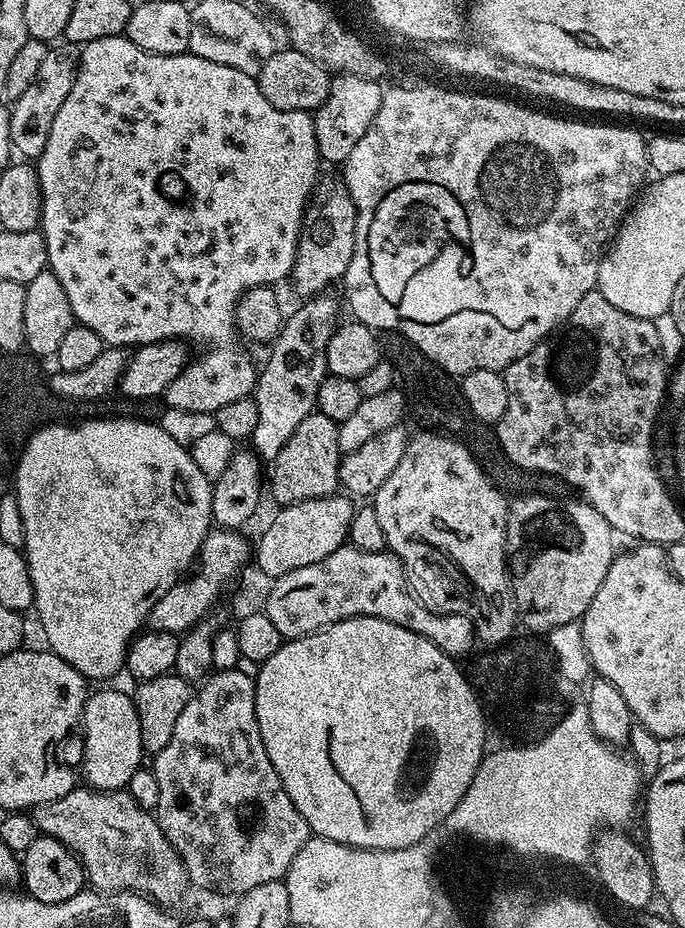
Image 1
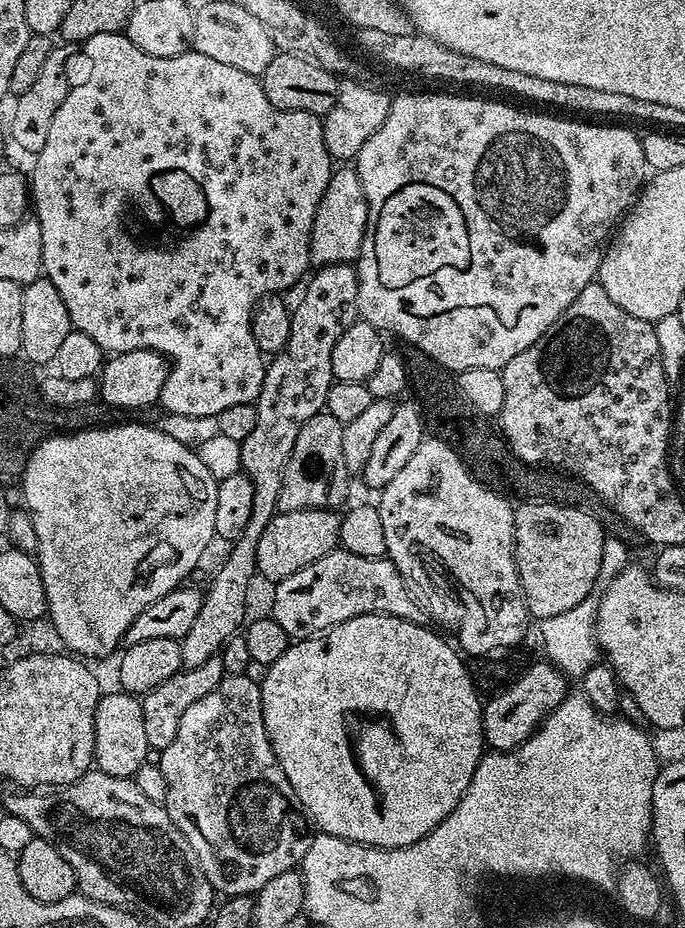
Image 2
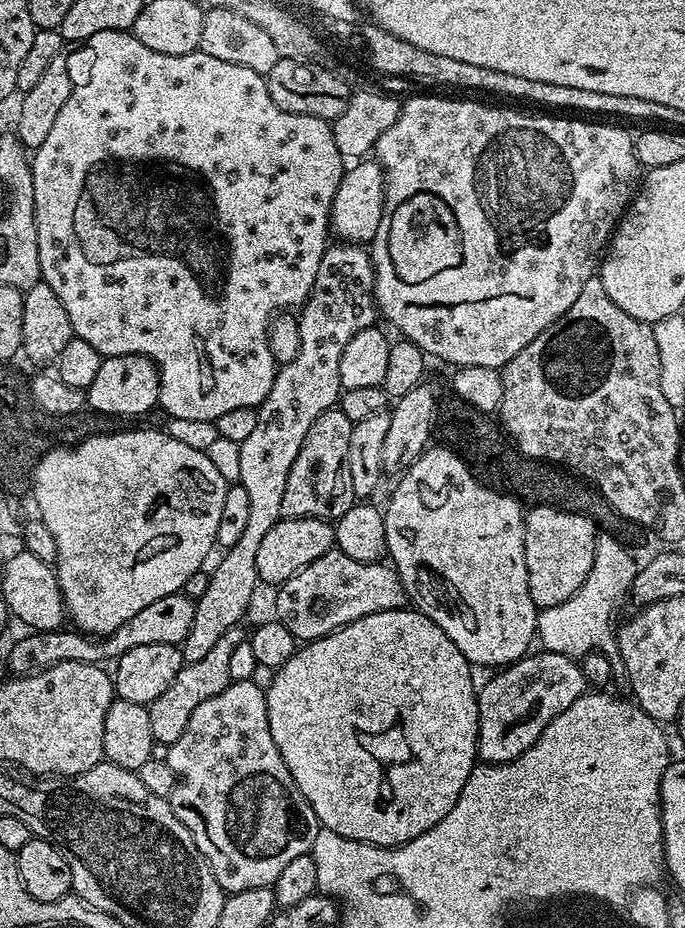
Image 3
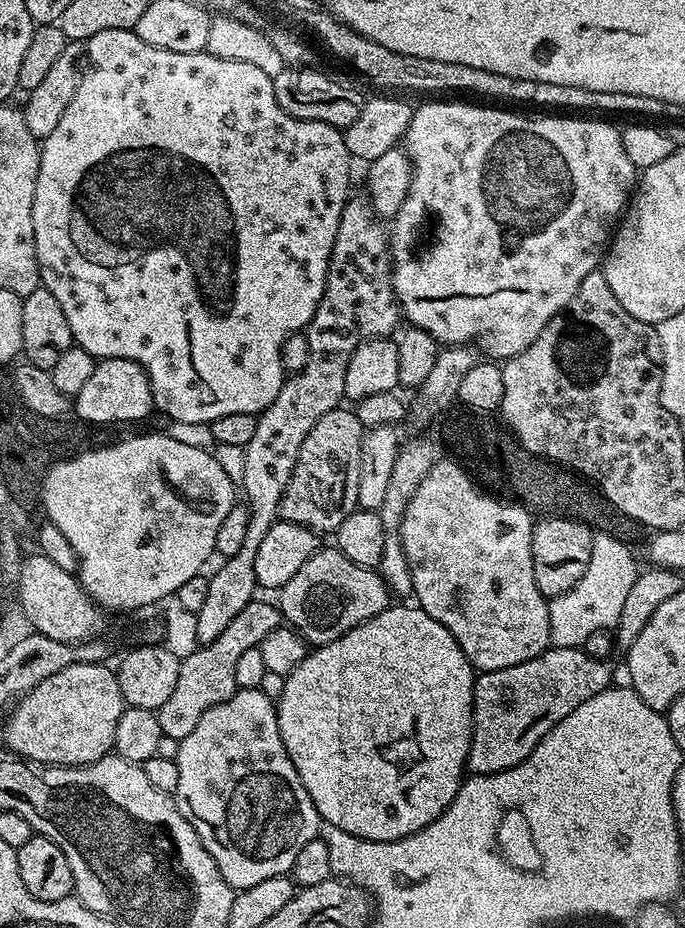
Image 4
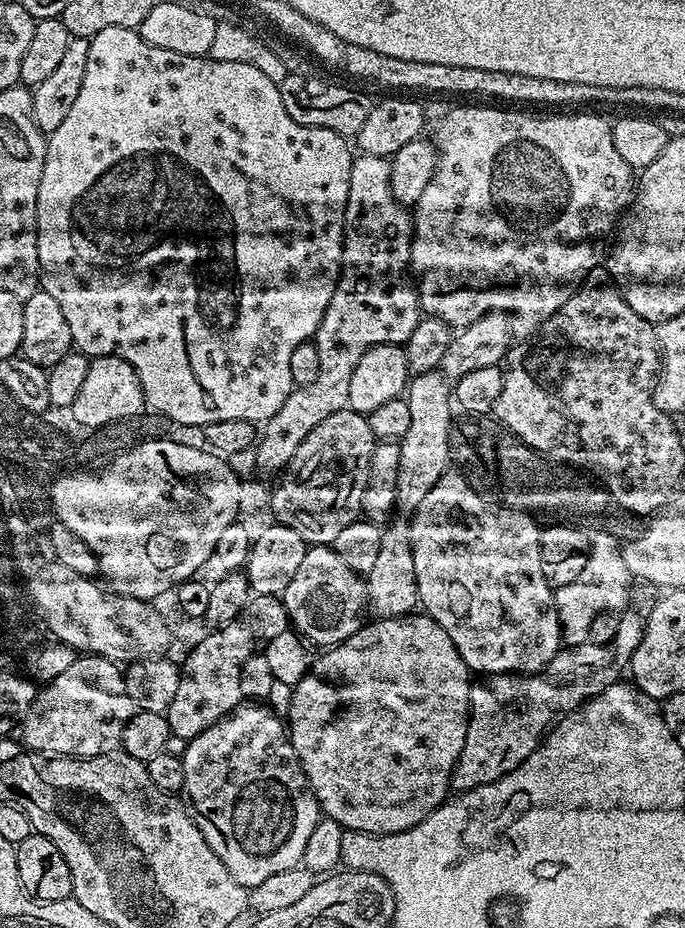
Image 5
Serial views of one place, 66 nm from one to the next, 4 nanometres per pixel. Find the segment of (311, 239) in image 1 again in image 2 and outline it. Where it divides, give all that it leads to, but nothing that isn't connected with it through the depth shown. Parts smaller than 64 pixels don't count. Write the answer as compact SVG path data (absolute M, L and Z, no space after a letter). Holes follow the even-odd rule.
M340 166L332 173L326 194L318 206L318 214L312 227L312 241L308 247L311 263L316 266L325 264L347 264L355 261L364 245L364 237L370 229L370 213L364 191L355 167Z

